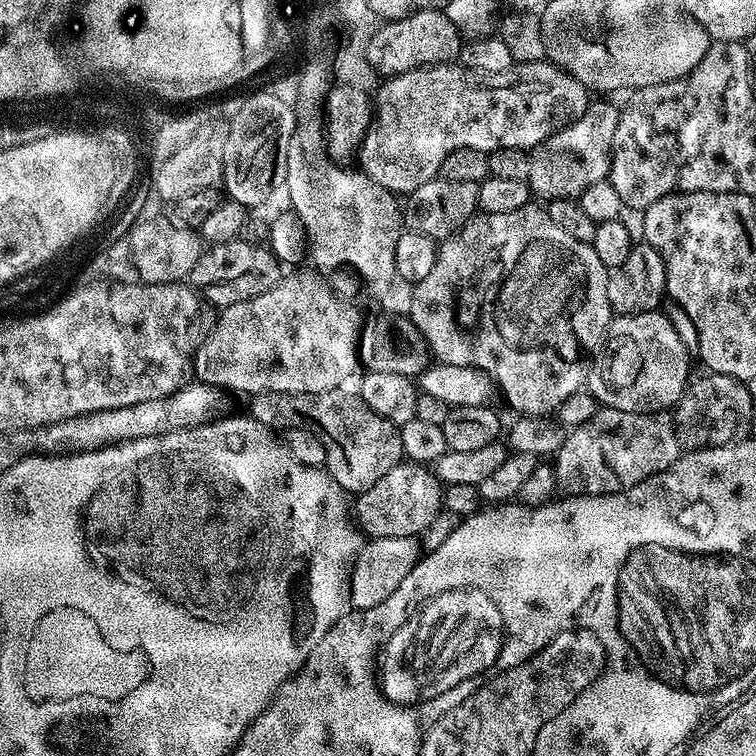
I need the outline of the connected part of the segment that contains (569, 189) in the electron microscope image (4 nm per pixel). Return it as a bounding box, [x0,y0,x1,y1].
[527,99,621,201]

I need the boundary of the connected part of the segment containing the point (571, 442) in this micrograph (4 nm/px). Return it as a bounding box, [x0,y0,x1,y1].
[554,406,682,497]

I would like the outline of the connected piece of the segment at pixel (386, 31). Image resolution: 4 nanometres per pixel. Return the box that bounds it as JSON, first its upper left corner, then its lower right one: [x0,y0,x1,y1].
[369,8,462,78]

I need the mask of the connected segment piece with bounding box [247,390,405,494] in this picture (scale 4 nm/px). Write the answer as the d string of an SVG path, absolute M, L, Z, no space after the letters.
M348 390L334 392L258 392L247 411L252 419L270 430L304 428L326 446L326 471L345 493L365 492L386 470L405 459L399 427L364 405Z

